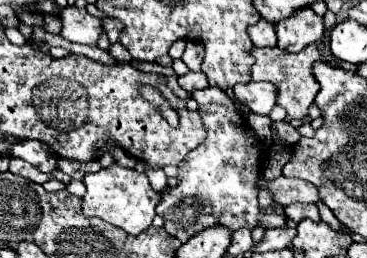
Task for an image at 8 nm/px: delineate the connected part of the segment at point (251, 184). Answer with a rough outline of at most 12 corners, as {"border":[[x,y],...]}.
{"border":[[220,88],[194,90],[206,140],[160,192],[186,242],[204,228],[284,228],[256,202],[262,142]]}

